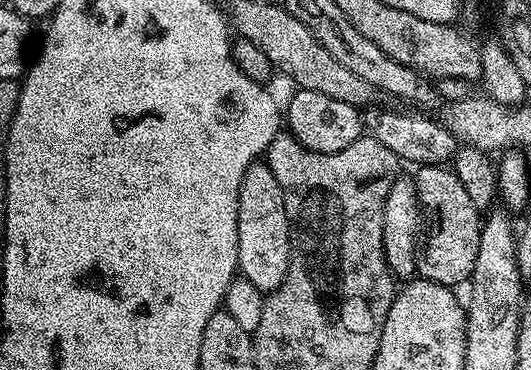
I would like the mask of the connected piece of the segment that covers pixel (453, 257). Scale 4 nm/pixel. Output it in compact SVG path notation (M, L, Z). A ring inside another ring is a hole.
M425 164L414 172L422 217L422 239L416 249L416 270L423 279L449 286L471 281L474 258L478 258L478 238L482 214L470 202L462 182L451 167Z

